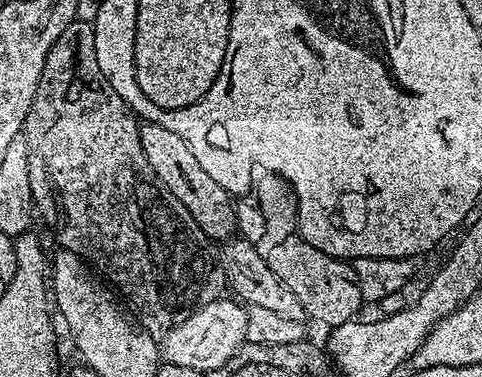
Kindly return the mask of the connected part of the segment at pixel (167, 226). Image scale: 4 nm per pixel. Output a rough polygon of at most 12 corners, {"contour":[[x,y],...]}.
{"contour":[[92,21],[25,117],[32,205],[148,334],[226,293]]}

